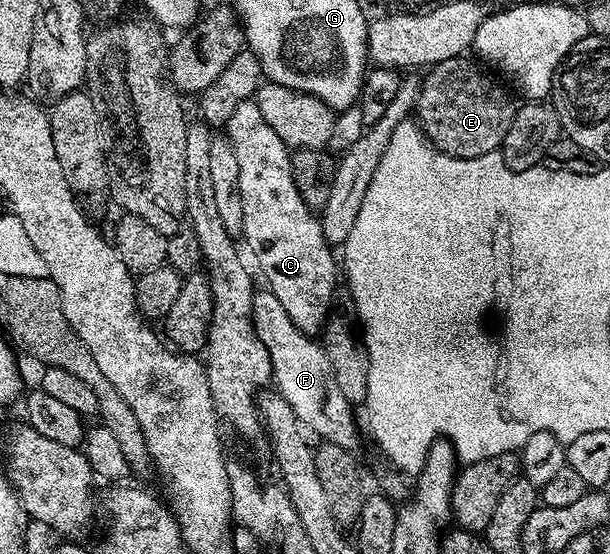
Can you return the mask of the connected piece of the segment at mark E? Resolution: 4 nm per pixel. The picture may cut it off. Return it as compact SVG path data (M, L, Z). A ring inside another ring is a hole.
M468 57L435 64L427 75L414 115L432 146L443 155L469 159L497 150L503 144L516 116L517 104L490 76L483 75Z

